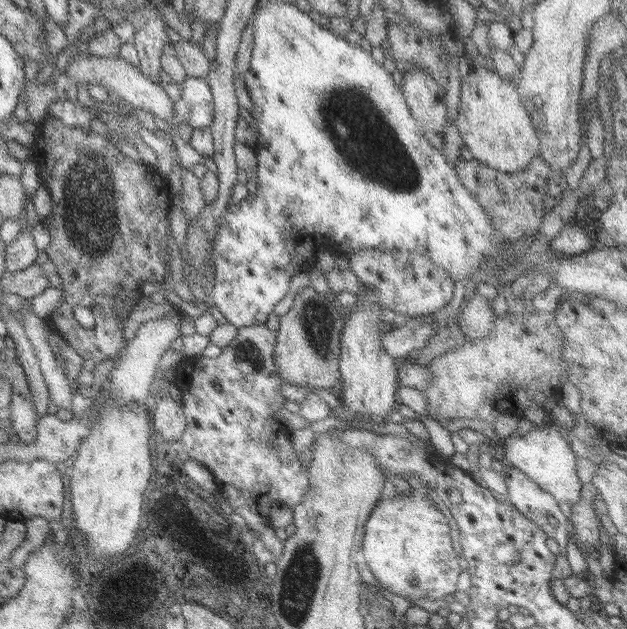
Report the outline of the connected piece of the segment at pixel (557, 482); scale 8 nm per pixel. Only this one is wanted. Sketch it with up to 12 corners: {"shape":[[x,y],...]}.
{"shape":[[546,424],[500,442],[557,505],[580,499],[576,456]]}

